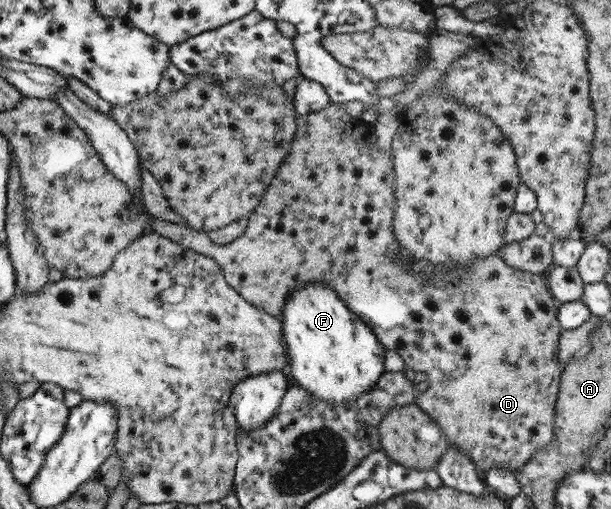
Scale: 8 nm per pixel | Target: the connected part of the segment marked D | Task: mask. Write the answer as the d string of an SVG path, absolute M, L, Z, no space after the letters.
M331 101L325 107L319 109L319 111L296 116L295 125L296 131L292 136L292 145L289 149L289 154L285 157L280 169L275 173L273 181L267 185L267 190L261 197L259 204L248 215L245 231L243 234L239 234L237 239L225 245L215 244L205 236L203 231L196 232L189 227L162 219L153 220L151 231L157 233L157 235L161 235L161 237L171 239L173 243L179 243L185 249L191 249L191 251L213 259L229 287L232 287L247 303L253 305L253 307L278 319L280 319L281 309L285 305L287 295L297 285L303 287L307 283L325 283L327 287L331 287L337 293L337 297L345 303L345 307L348 307L349 311L353 311L359 319L365 322L365 325L371 329L375 337L379 340L379 343L386 350L399 354L404 361L404 365L414 372L420 371L421 373L425 373L427 376L426 380L430 383L429 387L416 395L414 405L419 410L425 411L427 416L440 427L448 444L455 447L455 449L459 449L459 451L463 451L463 455L465 453L469 455L469 461L473 463L473 467L475 467L477 473L481 473L481 476L483 476L493 467L499 467L499 469L505 469L505 471L517 471L519 467L523 467L537 451L541 451L553 439L555 399L557 399L559 375L561 375L561 367L557 361L557 341L563 330L559 326L556 318L558 303L549 293L546 282L541 280L539 274L531 274L509 267L499 257L499 251L489 254L485 258L475 258L471 265L446 266L443 263L434 265L432 269L436 270L436 275L432 275L430 278L421 279L417 274L410 273L408 267L404 267L404 263L400 263L396 259L390 259L393 255L397 255L397 251L402 250L403 262L416 261L395 240L393 226L391 226L393 207L396 206L392 154L390 151L380 151L376 147L371 126L363 122L361 118L352 118L349 114L345 113L345 108L341 104Z

